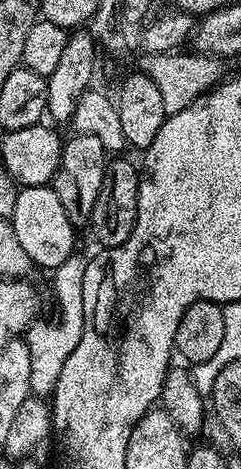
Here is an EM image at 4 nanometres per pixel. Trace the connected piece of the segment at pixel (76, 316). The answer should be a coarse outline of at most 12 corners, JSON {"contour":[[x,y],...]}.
{"contour":[[74,252],[52,287],[62,324],[24,334],[31,392],[49,396],[83,337],[87,256]]}

